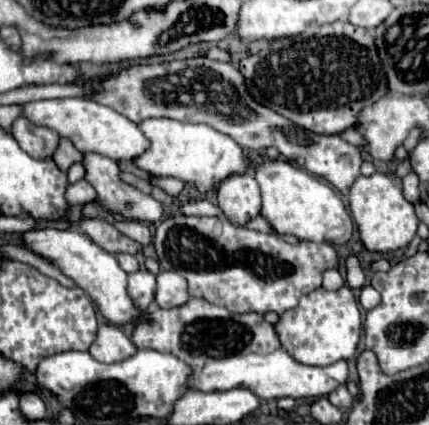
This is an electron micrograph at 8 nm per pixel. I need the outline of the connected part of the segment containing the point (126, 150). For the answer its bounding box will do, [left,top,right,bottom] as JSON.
[23,98,151,162]

